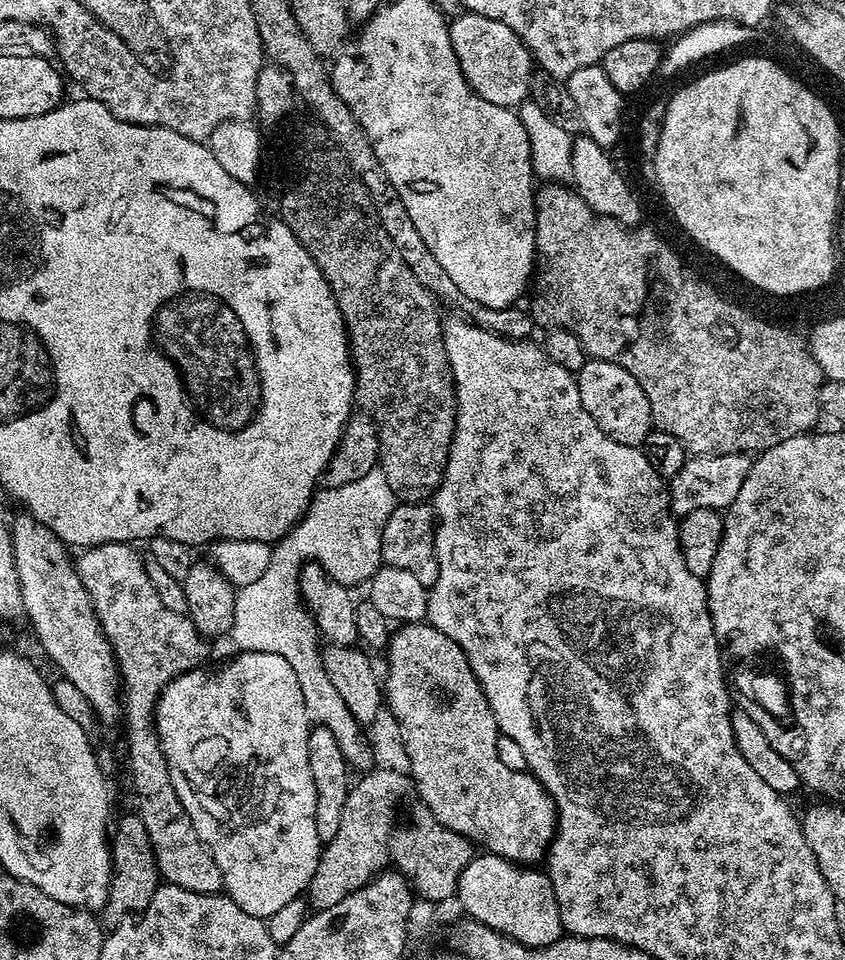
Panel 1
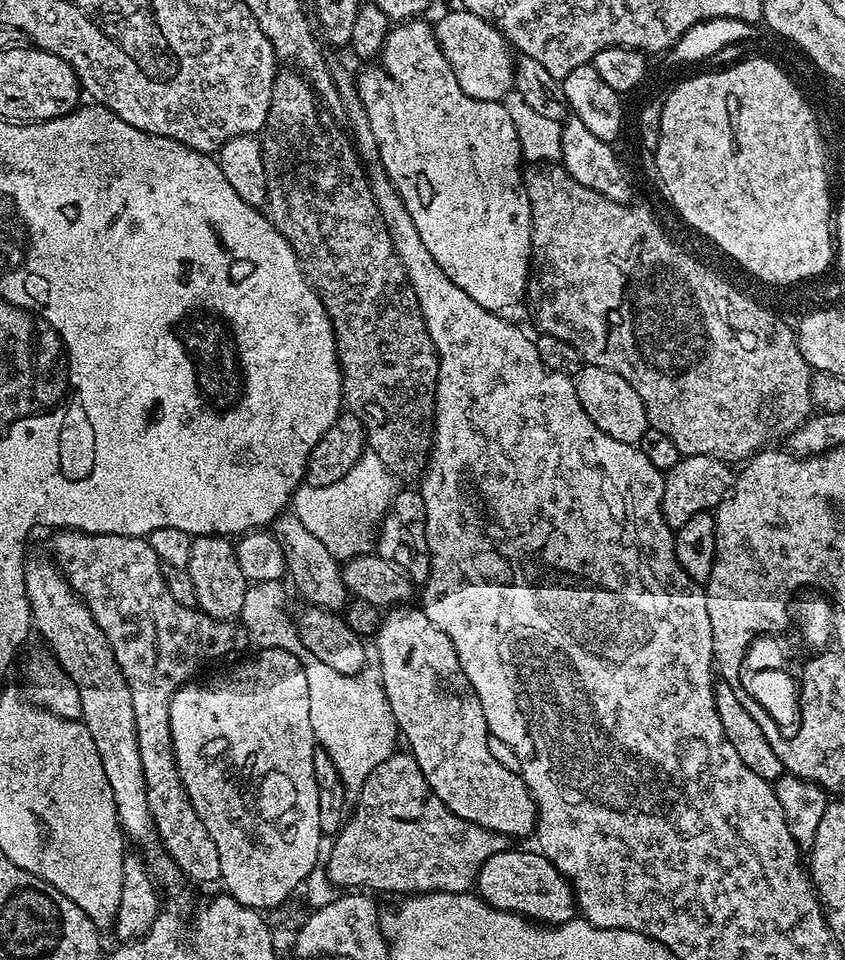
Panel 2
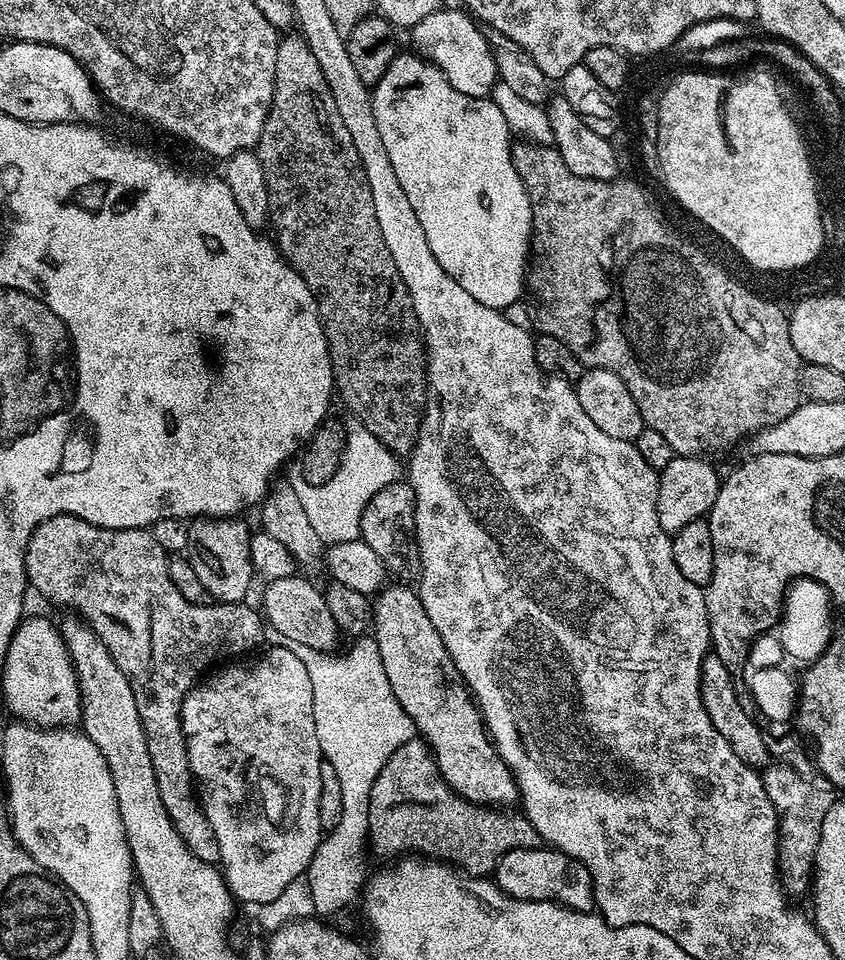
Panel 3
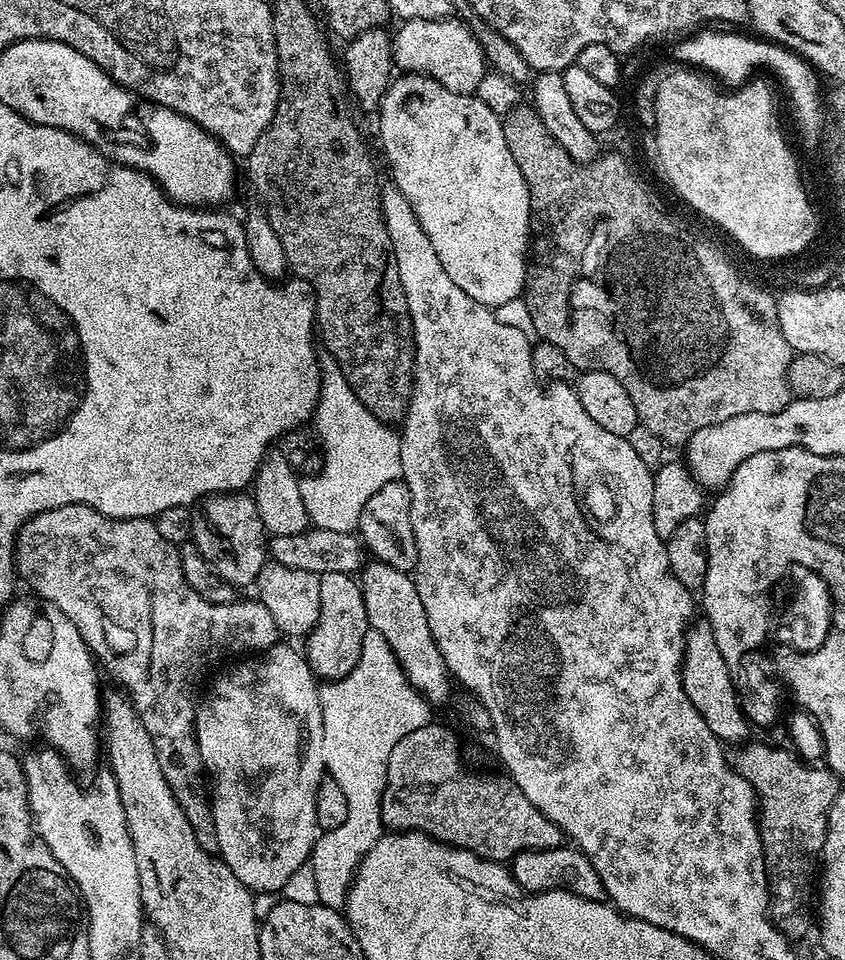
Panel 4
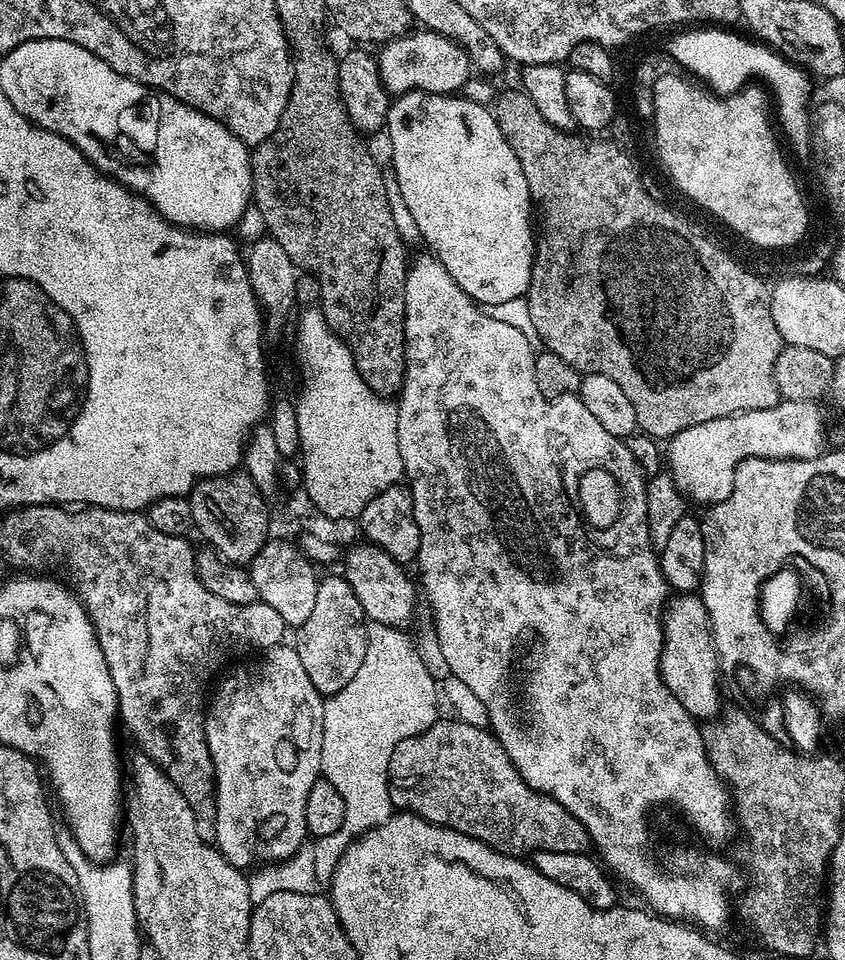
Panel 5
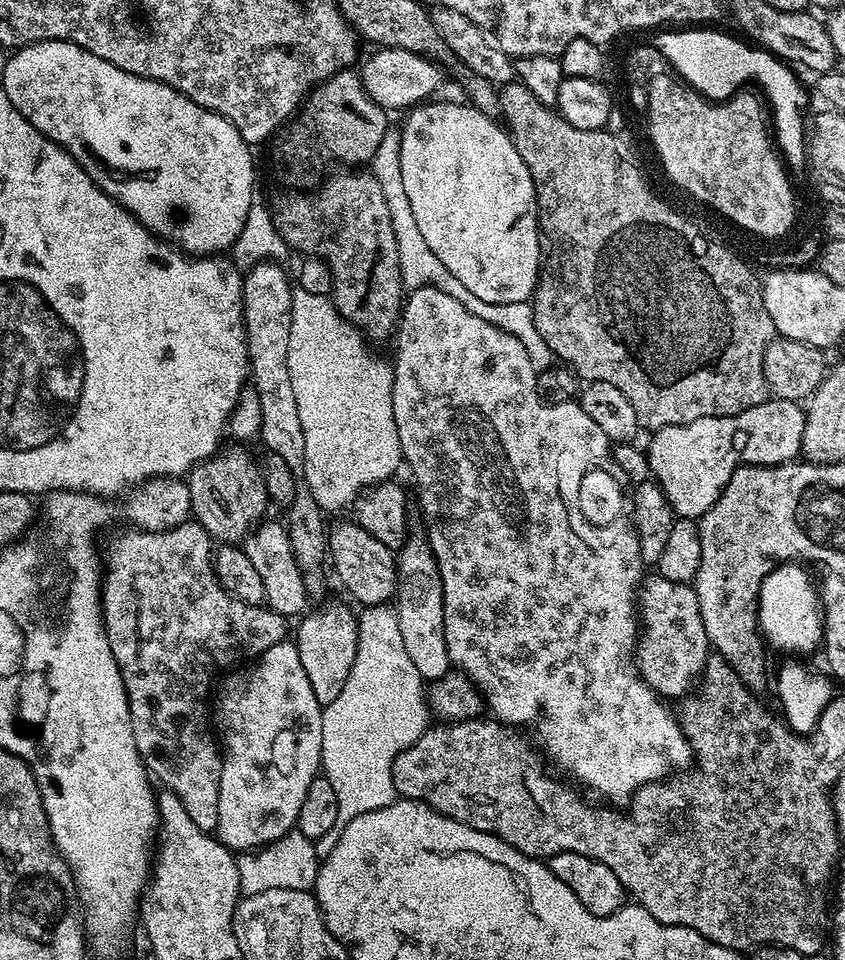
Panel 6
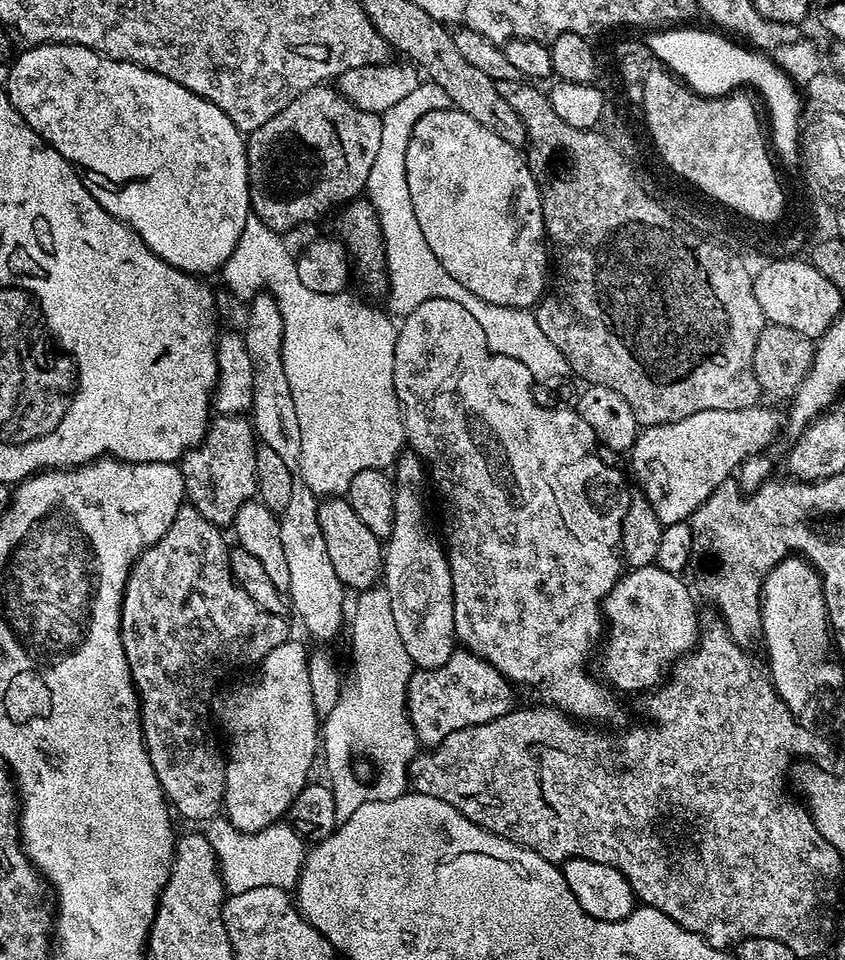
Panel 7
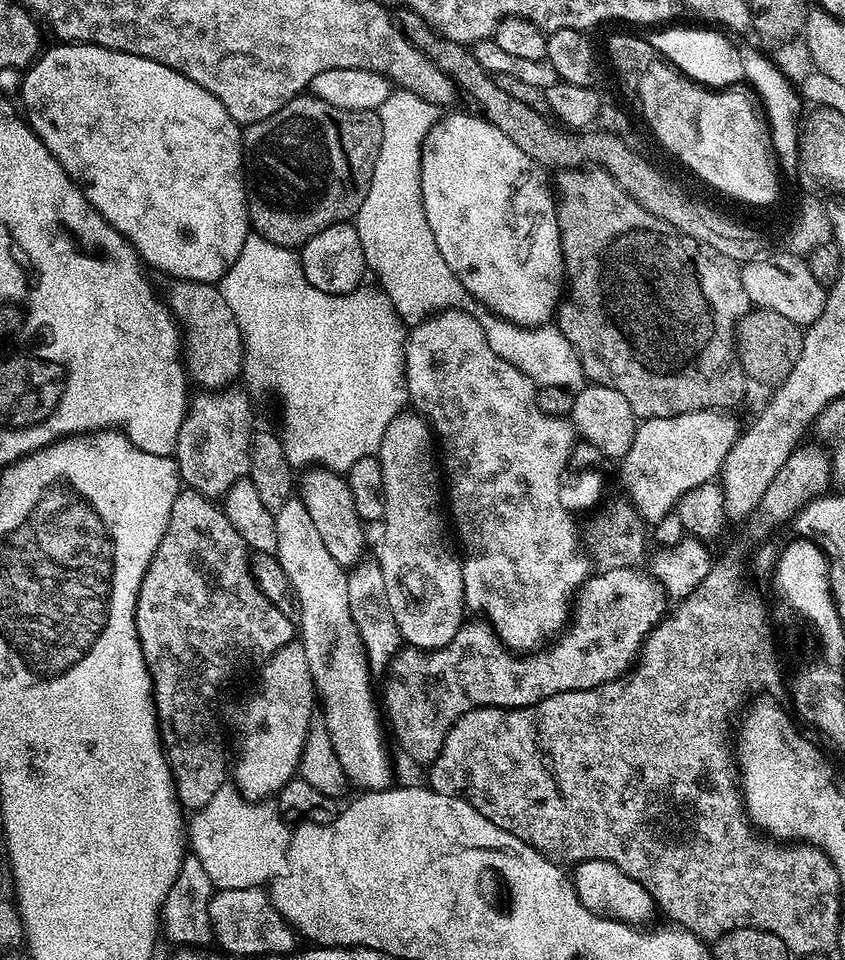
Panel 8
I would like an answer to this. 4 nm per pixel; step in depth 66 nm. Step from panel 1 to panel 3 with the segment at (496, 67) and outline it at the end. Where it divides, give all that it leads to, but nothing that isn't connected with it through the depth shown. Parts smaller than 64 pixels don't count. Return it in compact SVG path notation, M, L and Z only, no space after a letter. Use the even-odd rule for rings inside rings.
M441 6L434 14L426 14L422 22L415 24L410 30L412 44L416 47L413 49L438 66L454 90L462 90L467 96L487 97L498 83L494 54L483 36L481 25L467 11L457 8Z

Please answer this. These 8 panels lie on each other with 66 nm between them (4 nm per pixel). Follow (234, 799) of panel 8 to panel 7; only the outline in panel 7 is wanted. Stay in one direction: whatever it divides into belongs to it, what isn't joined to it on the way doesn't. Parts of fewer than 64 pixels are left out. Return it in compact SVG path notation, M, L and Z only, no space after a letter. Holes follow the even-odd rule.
M217 818L207 821L206 835L216 851L216 861L220 864L220 876L224 879L227 893L241 894L260 886L295 889L300 871L304 868L306 841L292 829L291 824L277 822L257 832L243 832L227 818Z

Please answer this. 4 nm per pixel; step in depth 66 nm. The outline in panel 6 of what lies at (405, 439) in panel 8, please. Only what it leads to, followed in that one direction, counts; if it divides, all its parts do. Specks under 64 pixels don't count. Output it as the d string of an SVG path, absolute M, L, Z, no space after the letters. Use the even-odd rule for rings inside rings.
M409 535L399 548L396 556L396 583L398 585L394 597L394 607L398 625L402 630L402 642L406 645L406 654L410 654L410 662L418 669L418 674L426 682L441 680L450 671L450 661L446 650L446 630L444 629L444 591L442 590L442 578L438 570L438 562L432 553L432 547L428 544L427 535Z

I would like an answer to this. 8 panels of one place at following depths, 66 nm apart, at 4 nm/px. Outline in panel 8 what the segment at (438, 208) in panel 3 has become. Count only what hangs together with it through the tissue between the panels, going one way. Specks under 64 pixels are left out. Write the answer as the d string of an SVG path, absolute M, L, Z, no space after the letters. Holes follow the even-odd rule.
M456 112L453 116L441 115L440 121L424 135L424 145L420 150L420 185L422 186L422 202L426 210L426 222L430 222L430 230L434 230L434 242L438 242L438 250L442 250L442 258L446 258L446 266L454 270L458 282L466 286L466 290L478 303L484 304L502 319L530 328L547 325L553 319L566 288L564 251L558 230L556 201L549 177L547 180L544 175L546 172L541 165L531 160L526 154L522 154L522 150L518 150L518 146L514 146L514 142L510 142L510 138L506 138L506 134L498 130L498 126L494 126L479 114L467 116L464 112Z

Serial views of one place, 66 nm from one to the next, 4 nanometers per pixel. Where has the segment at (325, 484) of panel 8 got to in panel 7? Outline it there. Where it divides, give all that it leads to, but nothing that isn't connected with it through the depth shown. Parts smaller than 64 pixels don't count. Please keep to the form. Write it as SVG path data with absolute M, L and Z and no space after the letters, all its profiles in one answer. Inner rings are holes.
M324 498L318 504L318 523L326 540L327 553L330 554L331 565L344 584L345 589L368 588L381 579L384 570L384 550L382 542L368 527L362 518L354 514L354 506L350 506L347 498Z

